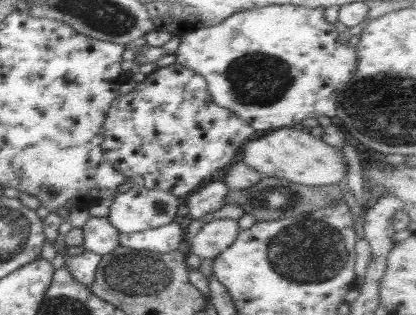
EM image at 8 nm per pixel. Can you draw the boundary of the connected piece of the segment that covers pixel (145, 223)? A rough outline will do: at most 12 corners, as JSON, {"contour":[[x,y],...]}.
{"contour":[[134,185],[108,220],[130,234],[171,223],[183,199]]}

